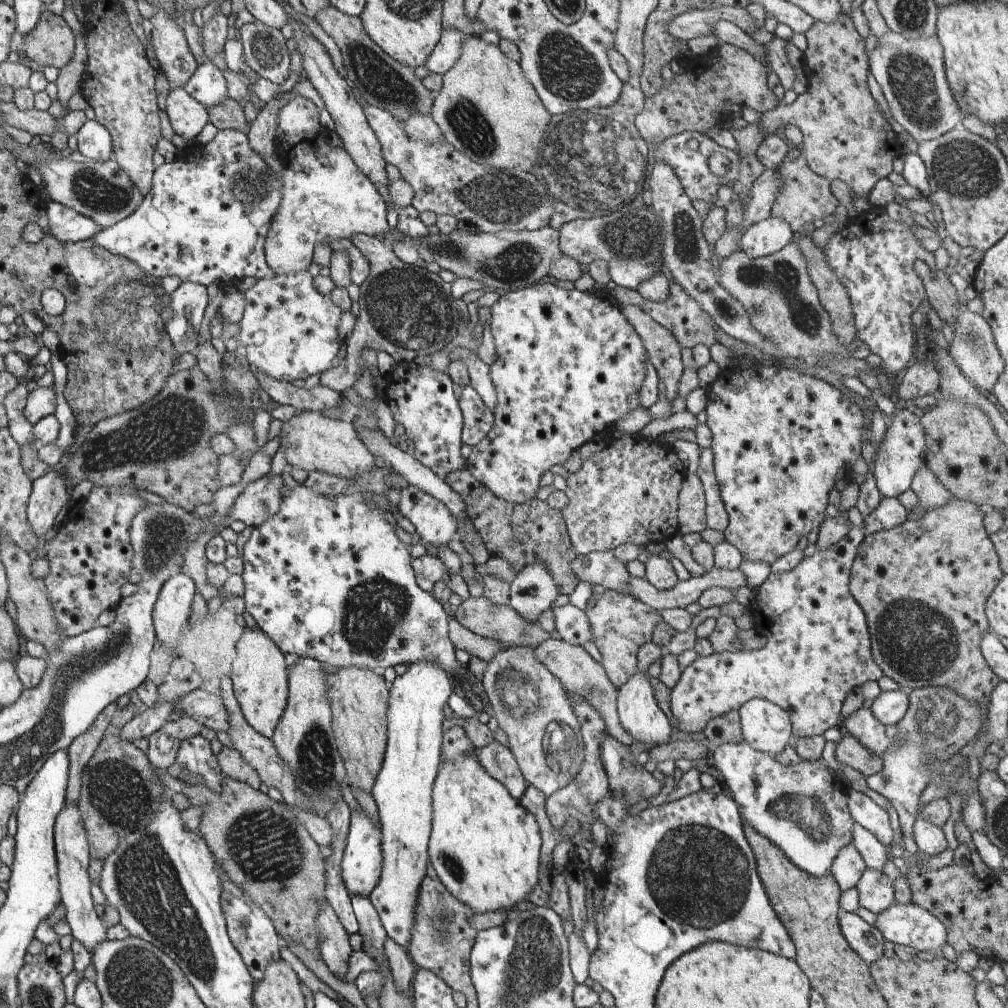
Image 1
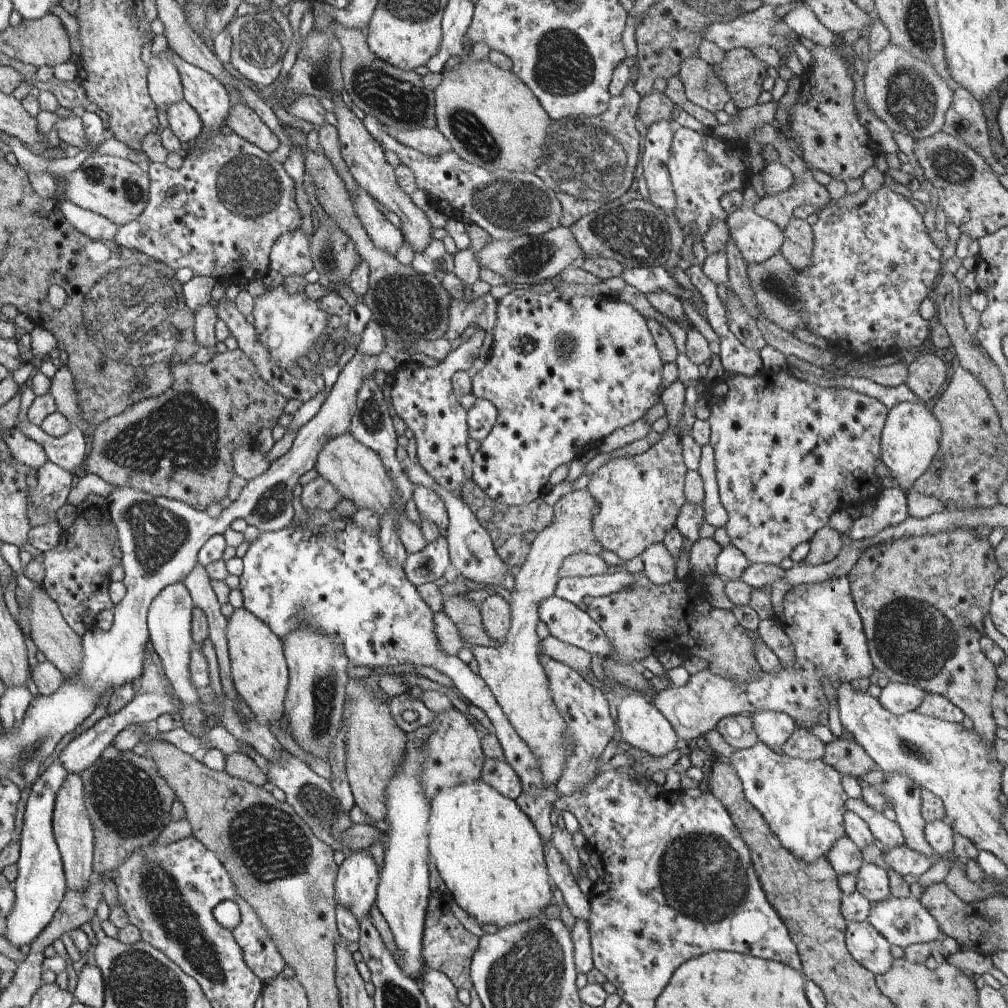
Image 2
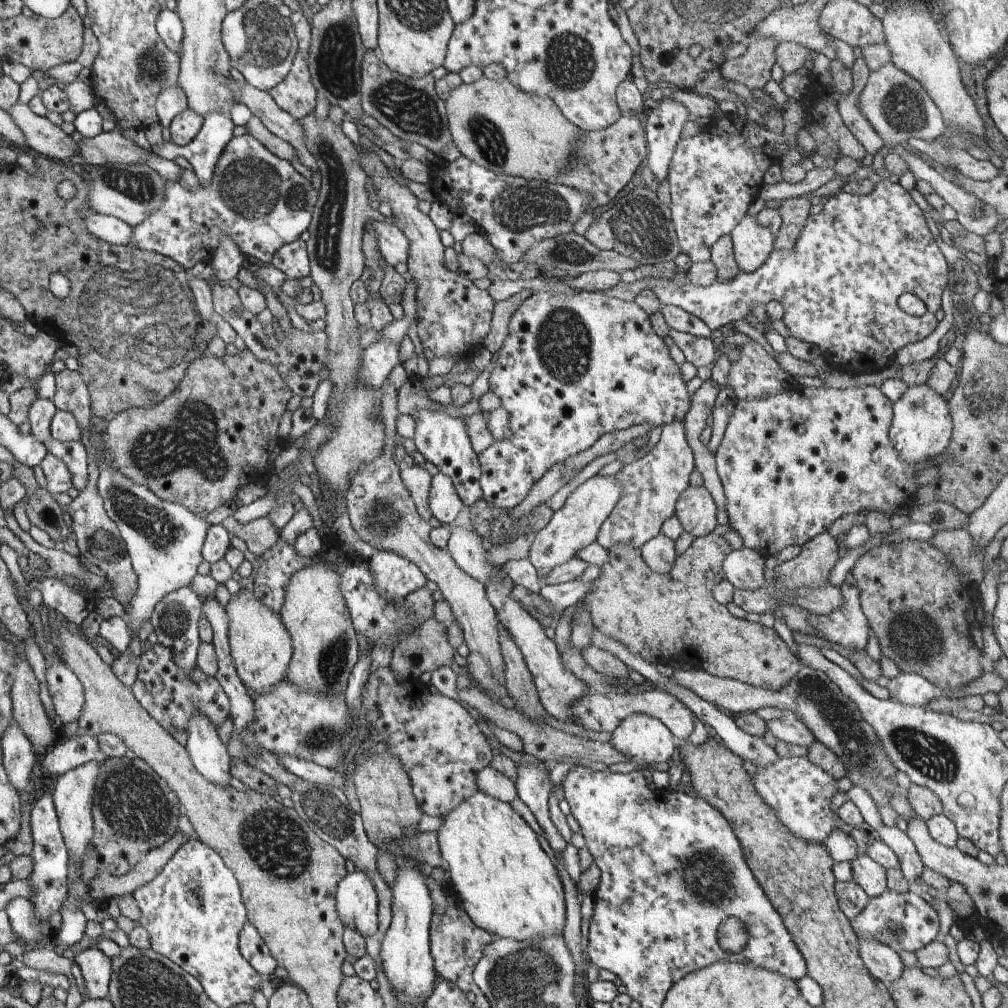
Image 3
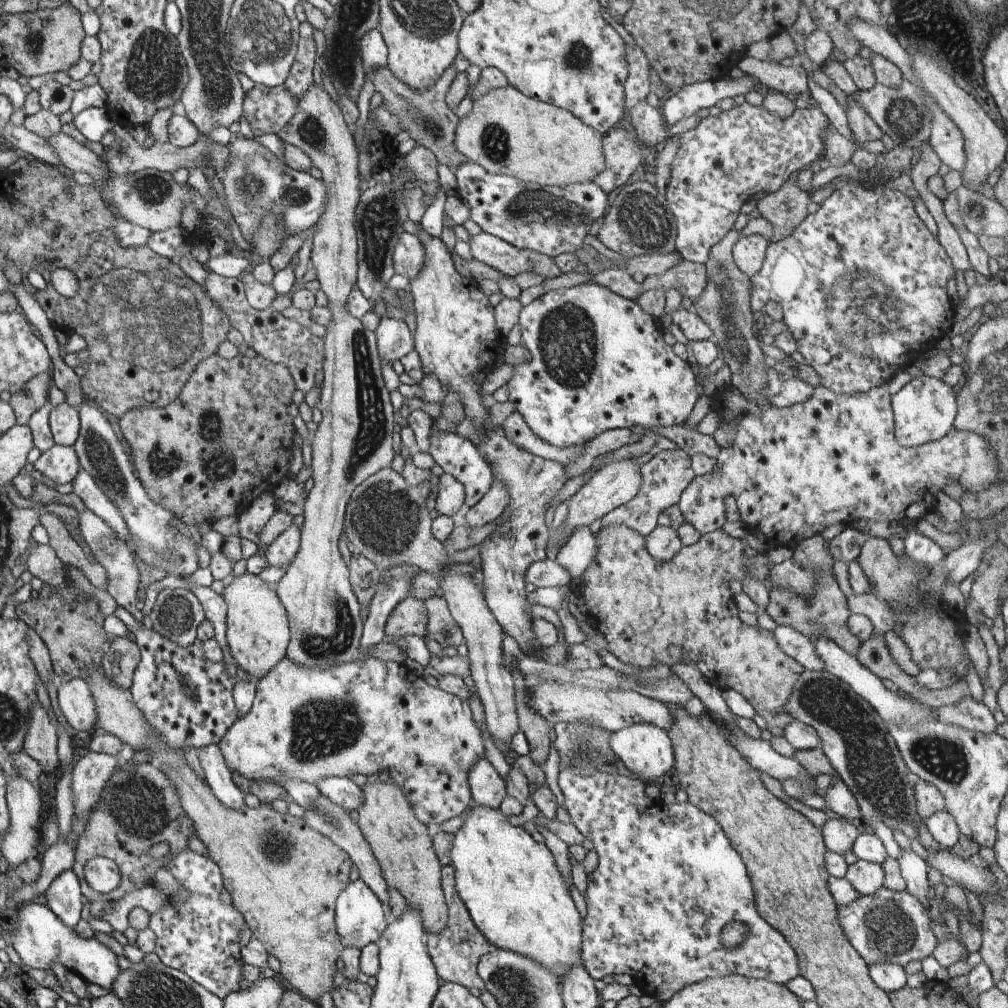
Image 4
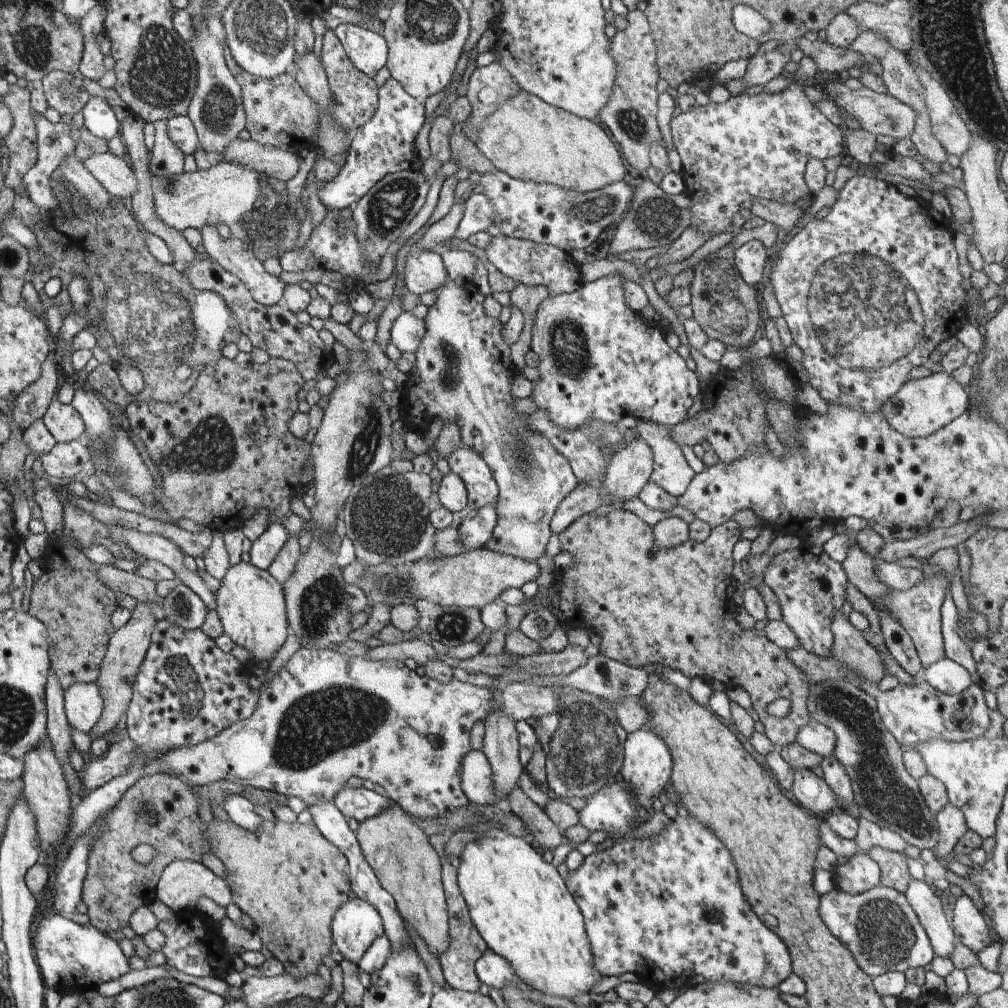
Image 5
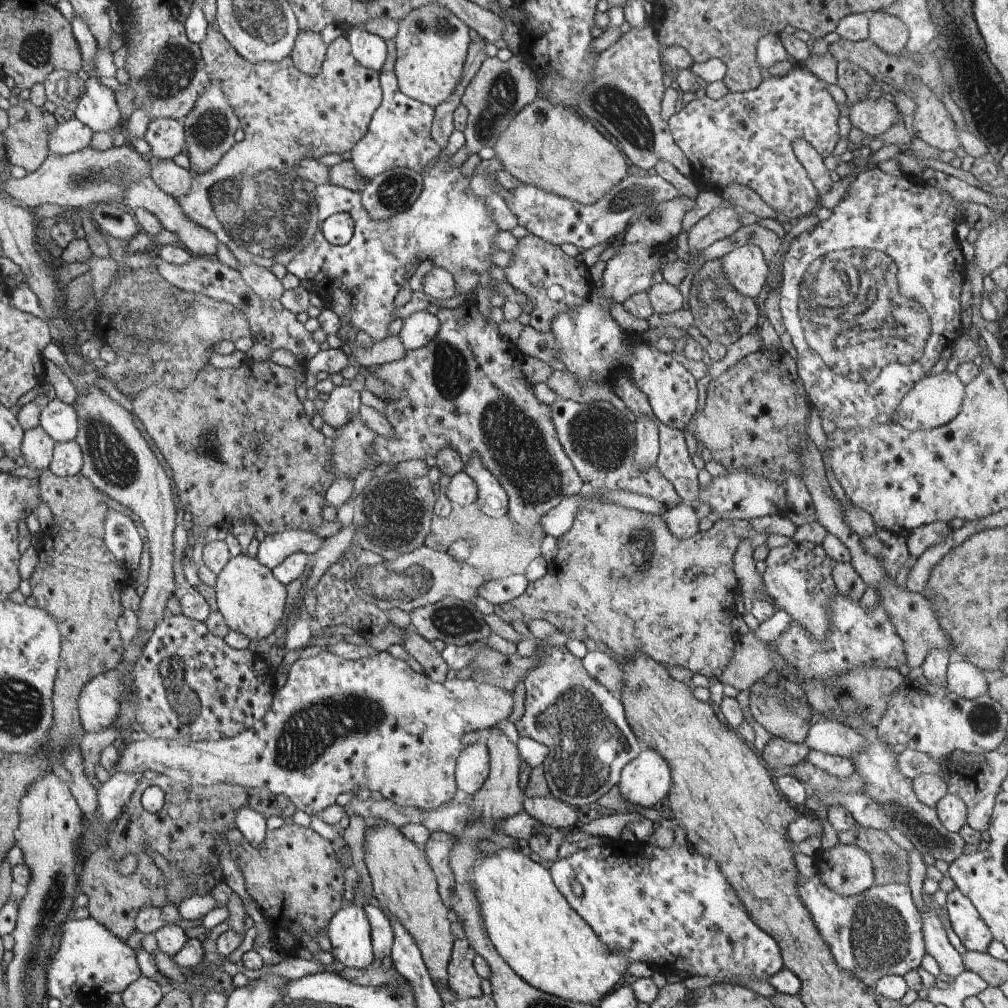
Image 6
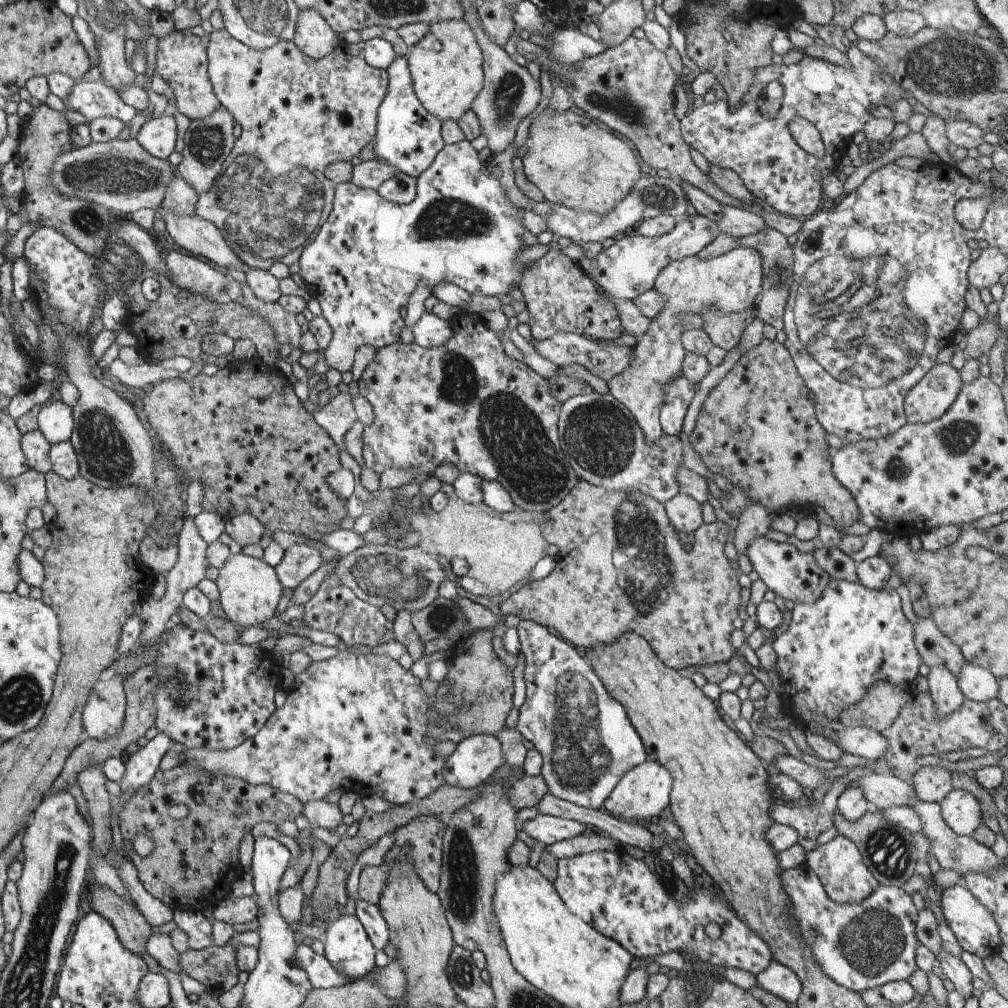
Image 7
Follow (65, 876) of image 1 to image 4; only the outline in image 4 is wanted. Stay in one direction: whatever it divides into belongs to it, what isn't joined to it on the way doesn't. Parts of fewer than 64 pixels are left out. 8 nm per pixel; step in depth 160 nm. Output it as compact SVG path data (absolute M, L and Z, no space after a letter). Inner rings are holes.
M89 751L73 768L74 817L95 808L110 777L120 768L120 756Z

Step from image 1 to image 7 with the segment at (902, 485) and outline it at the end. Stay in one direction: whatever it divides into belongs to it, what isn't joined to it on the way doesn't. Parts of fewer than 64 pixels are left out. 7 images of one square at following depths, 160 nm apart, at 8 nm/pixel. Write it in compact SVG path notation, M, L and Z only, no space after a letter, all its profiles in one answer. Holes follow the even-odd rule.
M936 363L934 368L931 368L926 376L907 392L904 402L907 422L924 424L944 416L957 399L963 383L961 371L957 371L951 363Z

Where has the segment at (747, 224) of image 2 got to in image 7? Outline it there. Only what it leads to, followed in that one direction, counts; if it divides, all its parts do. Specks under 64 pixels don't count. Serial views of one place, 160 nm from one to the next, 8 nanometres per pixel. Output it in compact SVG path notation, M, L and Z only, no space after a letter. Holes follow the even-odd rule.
M738 246L723 255L711 259L701 259L690 255L672 261L665 266L655 280L655 289L664 306L650 319L648 332L637 340L628 366L610 380L609 393L626 405L640 425L645 439L651 443L662 433L659 420L665 401L665 385L680 377L687 350L681 338L685 333L684 320L688 316L701 316L703 309L715 309L717 313L739 313L755 310L756 296L761 293L763 262L760 253L750 247Z

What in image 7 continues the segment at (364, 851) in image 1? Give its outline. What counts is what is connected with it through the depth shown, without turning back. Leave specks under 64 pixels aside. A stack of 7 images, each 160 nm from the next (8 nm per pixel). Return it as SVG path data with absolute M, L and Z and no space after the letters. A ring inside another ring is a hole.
M351 910L337 917L324 938L326 960L352 981L374 970L374 947L363 923Z

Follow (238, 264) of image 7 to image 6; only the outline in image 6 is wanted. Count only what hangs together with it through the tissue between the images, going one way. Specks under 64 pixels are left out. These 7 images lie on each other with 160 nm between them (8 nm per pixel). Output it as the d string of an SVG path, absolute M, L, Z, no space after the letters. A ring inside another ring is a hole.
M144 178L139 180L138 183L123 187L128 192L124 200L124 206L130 211L142 207L148 209L151 213L155 214L155 217L161 223L163 229L170 230L178 236L177 240L180 240L184 246L191 252L194 257L210 257L216 255L218 250L219 240L217 236L206 227L200 226L197 222L194 222L180 206L180 203L169 194L162 192L158 185L152 180L152 178Z

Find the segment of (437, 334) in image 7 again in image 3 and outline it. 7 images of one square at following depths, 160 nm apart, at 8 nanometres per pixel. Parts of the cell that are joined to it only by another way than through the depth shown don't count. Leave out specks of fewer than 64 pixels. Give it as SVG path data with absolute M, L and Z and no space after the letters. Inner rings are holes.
M403 318L390 322L381 331L378 331L380 339L371 343L364 350L363 362L358 374L363 383L380 390L392 368L400 362L398 360L400 343L407 335L411 323L412 320Z

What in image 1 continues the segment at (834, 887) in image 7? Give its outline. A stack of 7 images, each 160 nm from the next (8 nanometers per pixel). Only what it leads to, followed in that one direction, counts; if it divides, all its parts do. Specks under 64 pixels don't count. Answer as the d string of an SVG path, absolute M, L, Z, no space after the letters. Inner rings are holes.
M866 866L855 887L859 892L860 906L875 915L895 901L893 882L881 870Z

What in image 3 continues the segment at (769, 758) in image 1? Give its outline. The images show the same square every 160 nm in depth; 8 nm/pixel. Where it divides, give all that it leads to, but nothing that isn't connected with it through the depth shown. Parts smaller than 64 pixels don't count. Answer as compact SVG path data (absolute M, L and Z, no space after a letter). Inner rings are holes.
M780 757L768 766L757 766L757 774L752 778L756 790L780 817L780 820L797 836L807 841L824 842L836 826L834 814L830 809L830 798L837 793L836 780L824 769L816 766L806 757Z

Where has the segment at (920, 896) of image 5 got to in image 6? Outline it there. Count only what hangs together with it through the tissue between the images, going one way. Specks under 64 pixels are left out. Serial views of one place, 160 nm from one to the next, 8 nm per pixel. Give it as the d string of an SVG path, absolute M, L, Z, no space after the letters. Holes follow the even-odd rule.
M932 908L920 912L926 952L936 960L942 974L955 979L965 971L962 955L948 941L938 914Z

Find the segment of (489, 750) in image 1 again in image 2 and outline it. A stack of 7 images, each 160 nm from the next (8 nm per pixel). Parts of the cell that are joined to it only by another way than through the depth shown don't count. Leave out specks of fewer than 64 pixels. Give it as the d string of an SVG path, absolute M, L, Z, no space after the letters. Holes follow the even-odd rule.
M502 757L488 758L487 763L483 764L481 779L512 800L516 800L523 792L516 771Z

